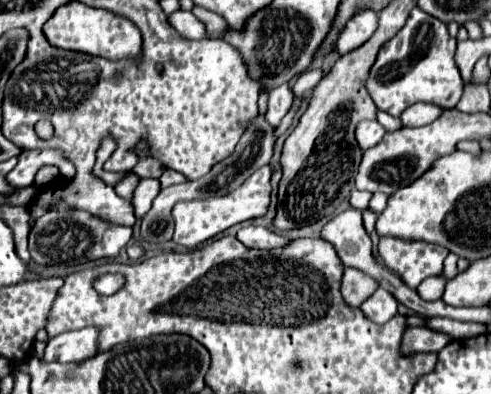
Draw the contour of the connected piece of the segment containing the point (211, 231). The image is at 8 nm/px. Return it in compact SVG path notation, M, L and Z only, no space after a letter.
M270 165L260 167L254 175L250 175L236 191L224 195L224 197L210 197L210 199L202 199L202 201L182 201L174 205L172 215L176 217L176 233L174 233L174 241L178 245L184 245L188 249L216 237L218 233L226 231L228 227L248 221L248 219L256 219L266 215L268 205L270 205Z

